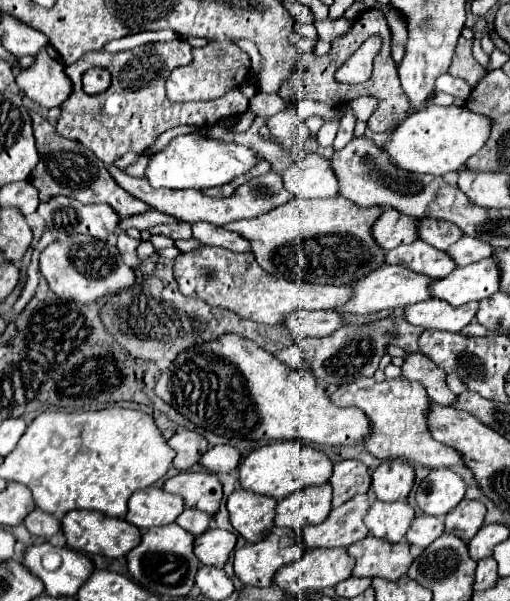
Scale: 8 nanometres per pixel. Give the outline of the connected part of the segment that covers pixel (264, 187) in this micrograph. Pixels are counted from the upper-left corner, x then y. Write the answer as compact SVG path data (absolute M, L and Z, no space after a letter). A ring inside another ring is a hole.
M111 166L109 172L113 174L113 178L117 180L117 184L121 184L131 196L135 196L137 200L149 204L153 210L159 210L163 214L169 214L177 220L183 220L183 222L211 222L211 224L217 224L217 226L223 226L223 224L229 224L233 220L241 220L241 218L255 218L259 214L265 214L269 212L273 206L279 206L279 204L285 204L291 200L291 194L281 186L281 176L277 172L269 172L269 174L261 174L257 178L251 178L249 182L241 184L231 196L227 198L209 198L205 196L201 190L153 190L149 186L149 182L145 182L145 178L131 178L131 176L125 176L121 168L115 168Z

